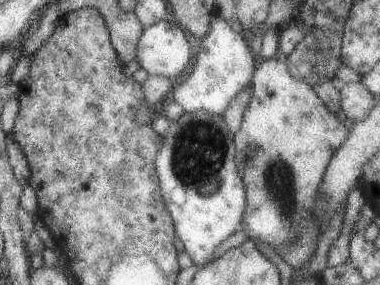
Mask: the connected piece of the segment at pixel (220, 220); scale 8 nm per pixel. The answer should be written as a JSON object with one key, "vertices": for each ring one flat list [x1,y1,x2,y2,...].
{"vertices":[[195,111,181,113,177,121,169,121,167,131,163,133,163,147,155,157,155,173,159,179,159,191,163,195,163,205,173,221,175,237,181,241,185,253,199,269,205,267,213,255,213,251,235,231,241,227,243,211,245,211,245,187,241,175,237,173,235,161,235,143,233,135,227,131,223,117]]}

